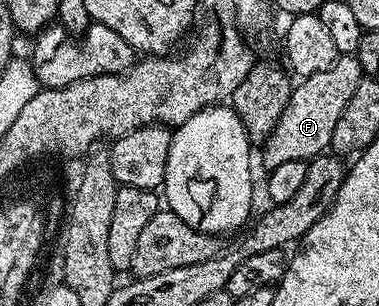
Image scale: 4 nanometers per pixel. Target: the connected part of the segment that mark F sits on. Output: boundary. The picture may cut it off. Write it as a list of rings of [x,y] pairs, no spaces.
[[[339,55],[327,71],[315,71],[315,75],[300,78],[292,86],[289,102],[279,123],[263,142],[266,166],[288,161],[308,163],[314,157],[322,156],[332,146],[335,123],[339,123],[343,107],[351,103],[351,95],[355,95],[355,87],[359,87],[362,79],[363,70],[355,55]]]

